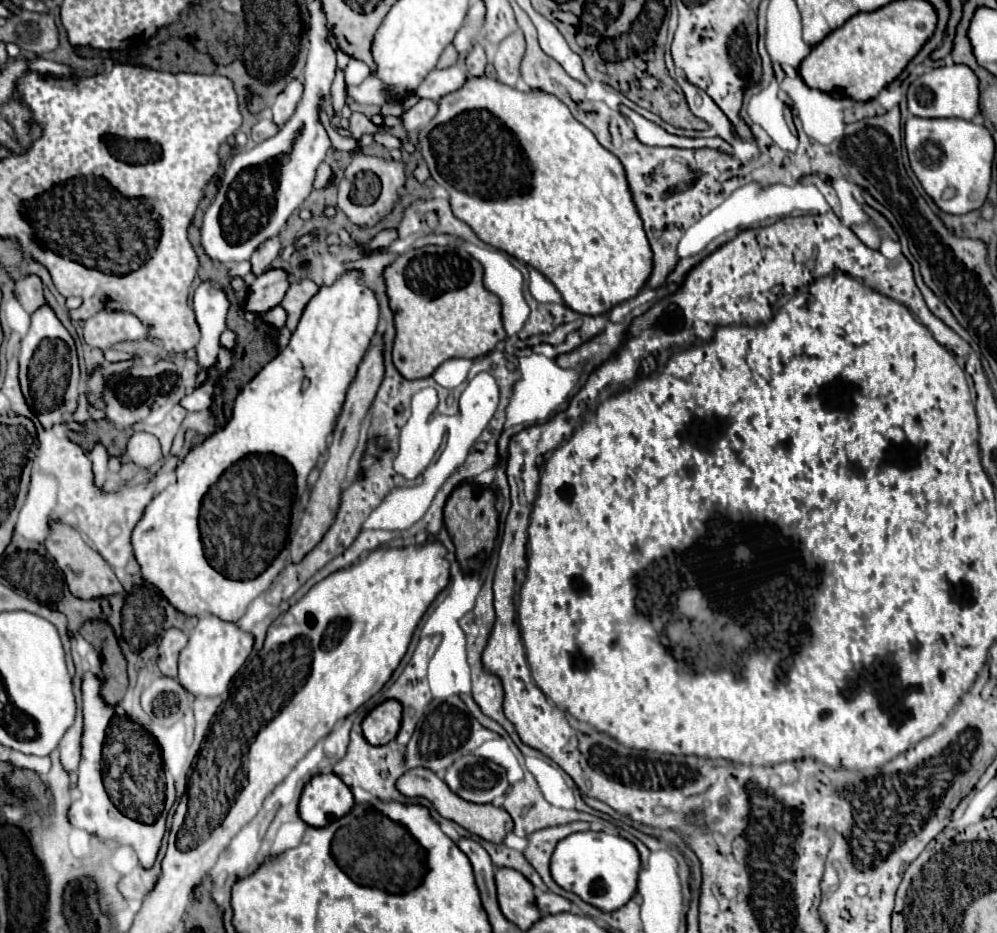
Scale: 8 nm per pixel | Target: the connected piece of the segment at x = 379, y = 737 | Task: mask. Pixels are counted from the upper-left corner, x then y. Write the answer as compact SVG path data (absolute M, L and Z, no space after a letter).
M385 700L373 708L363 720L363 736L373 746L383 746L395 740L401 728L401 704L397 700Z

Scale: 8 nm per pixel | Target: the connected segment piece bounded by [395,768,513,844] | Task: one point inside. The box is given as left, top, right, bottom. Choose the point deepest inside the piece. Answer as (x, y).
(491, 823)

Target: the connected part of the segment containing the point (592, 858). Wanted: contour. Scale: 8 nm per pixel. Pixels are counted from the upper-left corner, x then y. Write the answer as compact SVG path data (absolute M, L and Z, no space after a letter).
M577 832L563 838L551 856L551 876L553 880L573 894L577 894L583 902L595 906L601 912L619 910L629 898L635 894L637 874L641 862L637 848L613 834L605 832Z

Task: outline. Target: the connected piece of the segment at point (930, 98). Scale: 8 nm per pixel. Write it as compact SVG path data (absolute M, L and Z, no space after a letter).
M953 64L935 68L915 82L911 82L907 90L907 108L913 116L919 118L963 118L971 120L979 112L979 88L977 76L969 66Z

